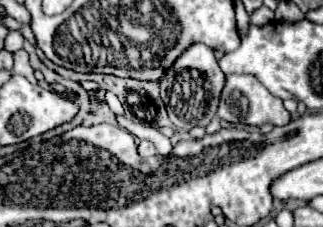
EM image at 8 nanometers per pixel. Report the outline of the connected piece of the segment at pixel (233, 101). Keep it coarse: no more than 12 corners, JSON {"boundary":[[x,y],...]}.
{"boundary":[[226,78],[218,116],[232,124],[286,126],[292,114],[260,80]]}

